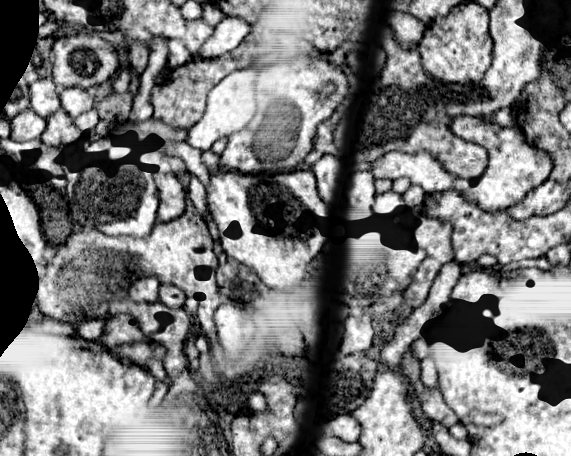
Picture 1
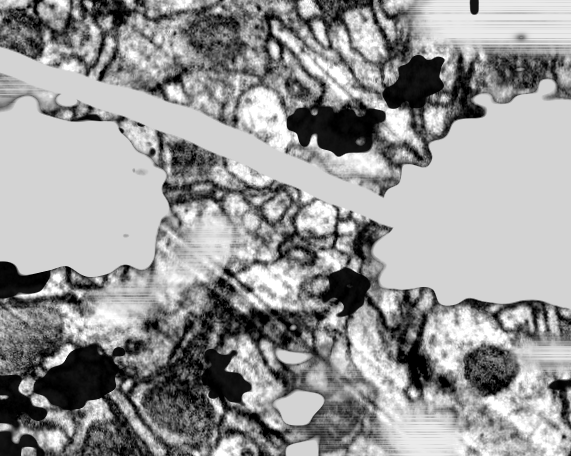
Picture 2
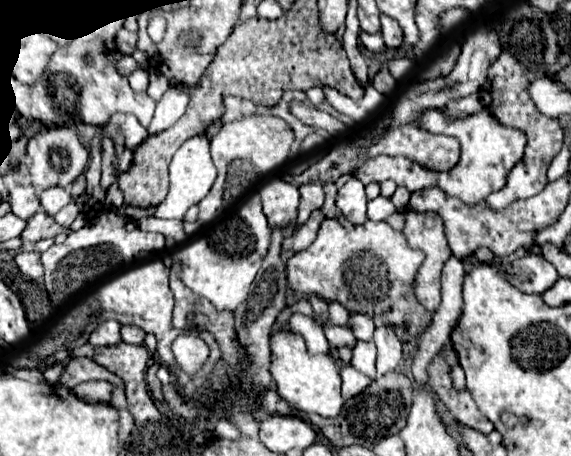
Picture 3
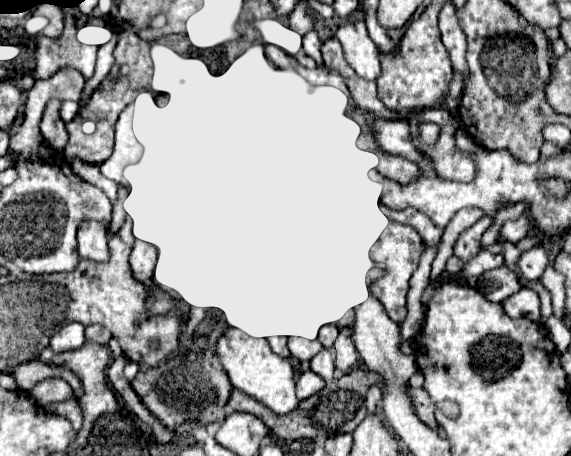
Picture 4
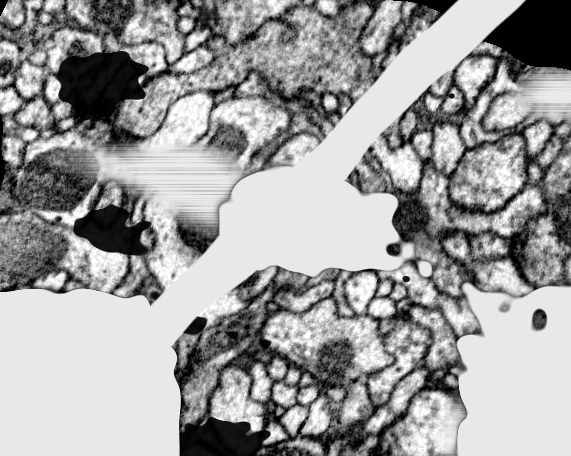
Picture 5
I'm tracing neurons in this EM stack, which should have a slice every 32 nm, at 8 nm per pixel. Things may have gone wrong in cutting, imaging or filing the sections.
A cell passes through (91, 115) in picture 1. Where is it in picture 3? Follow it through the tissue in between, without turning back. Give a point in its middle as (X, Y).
(65, 217)

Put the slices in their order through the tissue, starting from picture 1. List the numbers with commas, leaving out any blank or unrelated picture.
1, 3, 5, 4, 2

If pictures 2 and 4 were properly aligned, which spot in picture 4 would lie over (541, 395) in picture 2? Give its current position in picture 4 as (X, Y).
(545, 385)

